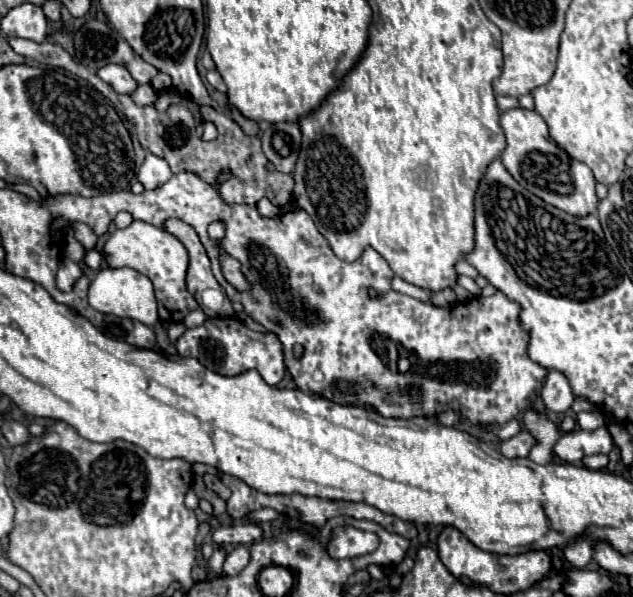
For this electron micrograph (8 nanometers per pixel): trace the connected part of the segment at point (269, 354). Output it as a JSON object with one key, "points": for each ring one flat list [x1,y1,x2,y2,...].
{"points":[[207,318,201,326,189,328,177,342,177,352,179,356,195,358,199,360,205,368,223,374,223,376,235,376,245,370,255,368,261,378,275,386,281,382,285,374,285,360,283,360,283,346,279,338,273,332,255,332,249,330,239,318]]}

